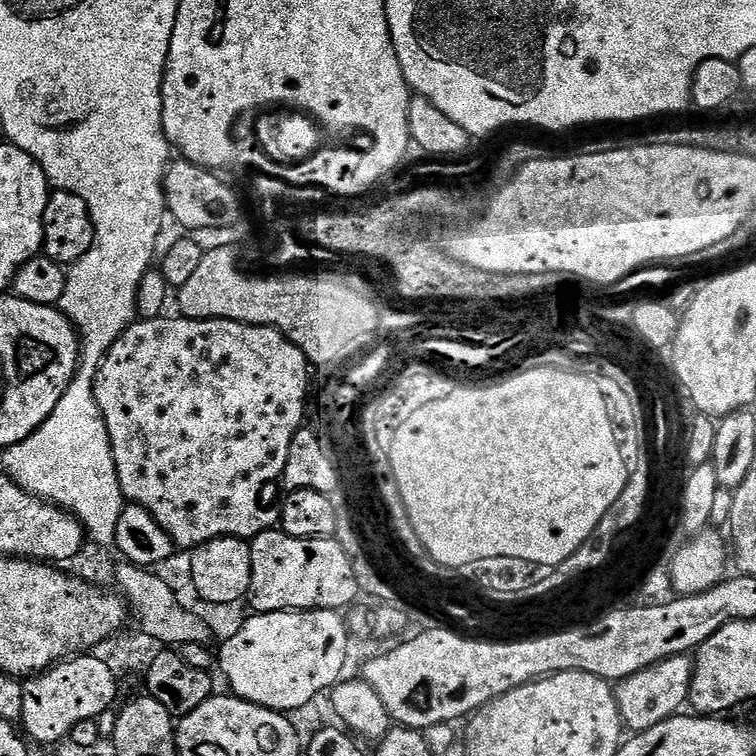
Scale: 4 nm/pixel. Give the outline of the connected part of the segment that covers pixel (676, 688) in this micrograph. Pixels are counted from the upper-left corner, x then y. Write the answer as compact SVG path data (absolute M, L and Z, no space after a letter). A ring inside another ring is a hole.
M671 656L665 660L659 660L649 668L643 668L638 674L619 681L615 689L616 705L620 711L620 719L629 733L645 732L654 726L658 726L663 720L669 720L677 715L685 707L692 677L693 657Z

